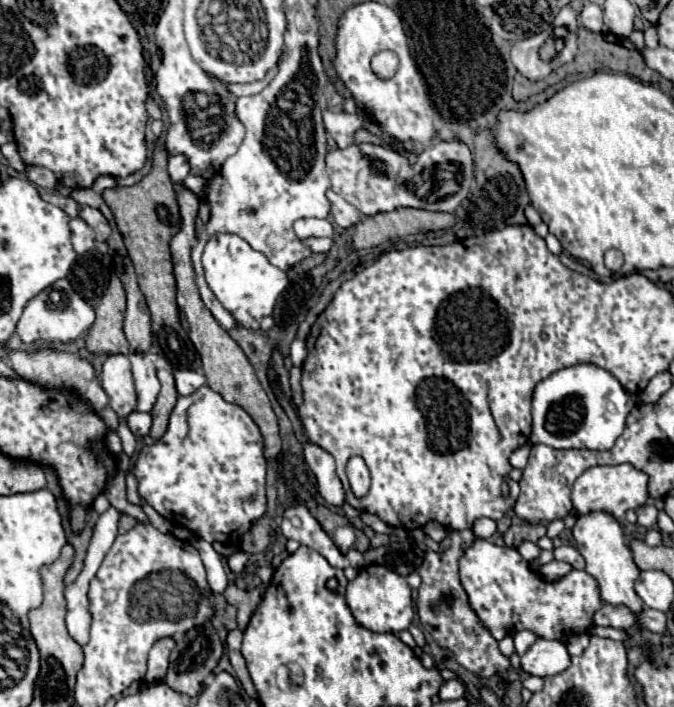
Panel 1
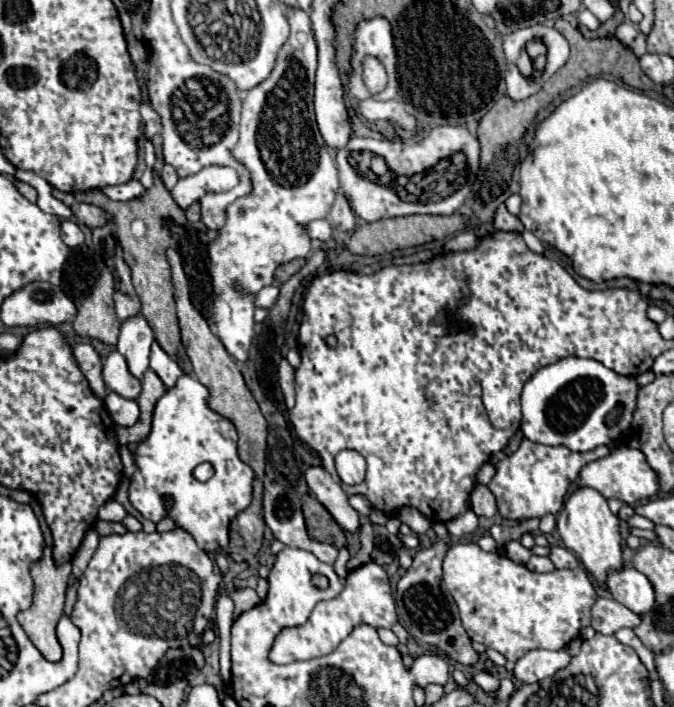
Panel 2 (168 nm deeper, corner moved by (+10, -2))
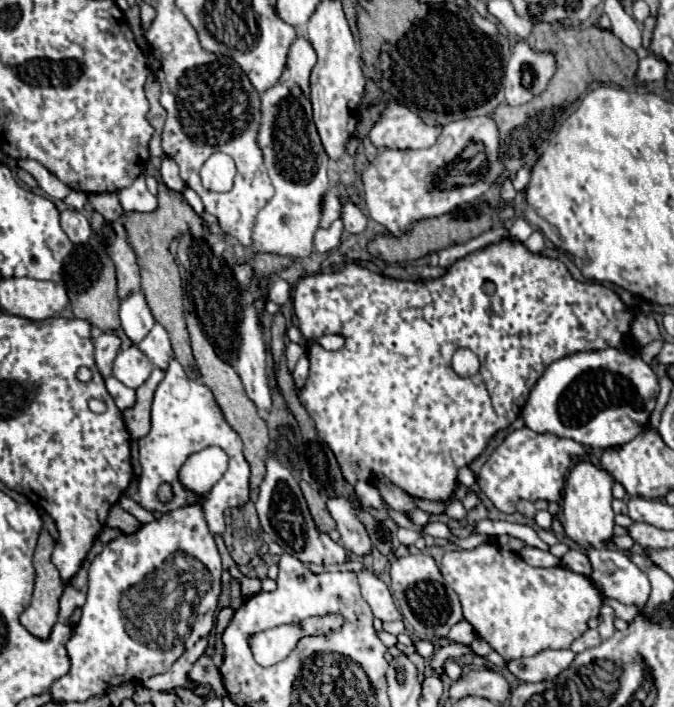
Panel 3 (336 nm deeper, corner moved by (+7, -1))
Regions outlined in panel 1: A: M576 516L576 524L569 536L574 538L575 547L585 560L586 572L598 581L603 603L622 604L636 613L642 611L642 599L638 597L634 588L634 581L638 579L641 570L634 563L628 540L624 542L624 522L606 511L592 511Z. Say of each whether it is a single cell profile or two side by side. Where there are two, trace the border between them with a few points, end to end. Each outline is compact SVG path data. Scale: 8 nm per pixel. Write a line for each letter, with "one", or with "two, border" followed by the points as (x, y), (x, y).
A: one

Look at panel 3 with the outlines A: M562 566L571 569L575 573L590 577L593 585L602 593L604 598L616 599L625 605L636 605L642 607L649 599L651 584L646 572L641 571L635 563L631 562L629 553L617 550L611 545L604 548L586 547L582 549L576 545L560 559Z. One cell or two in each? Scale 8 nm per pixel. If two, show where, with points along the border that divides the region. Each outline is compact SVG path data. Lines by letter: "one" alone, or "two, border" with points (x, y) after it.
A: two, border (585, 549), (584, 551), (591, 566), (590, 576)

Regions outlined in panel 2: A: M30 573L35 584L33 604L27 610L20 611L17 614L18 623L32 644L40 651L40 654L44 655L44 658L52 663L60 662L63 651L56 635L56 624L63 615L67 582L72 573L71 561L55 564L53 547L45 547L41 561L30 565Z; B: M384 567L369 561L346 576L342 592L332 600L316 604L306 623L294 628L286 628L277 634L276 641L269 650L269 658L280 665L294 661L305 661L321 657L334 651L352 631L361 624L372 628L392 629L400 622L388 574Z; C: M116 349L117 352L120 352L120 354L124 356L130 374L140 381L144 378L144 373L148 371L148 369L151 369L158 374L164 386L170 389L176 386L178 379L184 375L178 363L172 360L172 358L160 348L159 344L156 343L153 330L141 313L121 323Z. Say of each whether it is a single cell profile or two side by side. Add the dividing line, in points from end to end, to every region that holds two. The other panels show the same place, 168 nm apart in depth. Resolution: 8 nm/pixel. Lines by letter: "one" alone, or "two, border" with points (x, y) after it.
A: one
B: one
C: two, border (154, 340), (150, 347), (149, 368)

